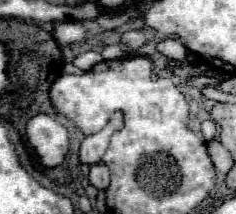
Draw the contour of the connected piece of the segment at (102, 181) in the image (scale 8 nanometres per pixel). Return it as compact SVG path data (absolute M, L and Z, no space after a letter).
M100 162L100 164L90 166L88 180L90 180L90 184L92 184L94 188L98 188L98 190L106 190L106 188L108 188L108 184L110 184L110 172L108 172L106 164L102 164L102 162Z

